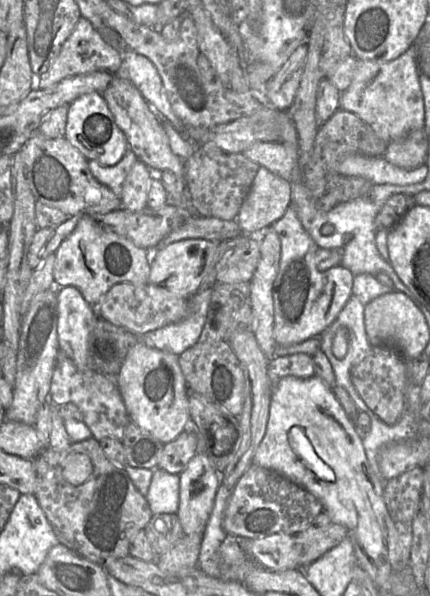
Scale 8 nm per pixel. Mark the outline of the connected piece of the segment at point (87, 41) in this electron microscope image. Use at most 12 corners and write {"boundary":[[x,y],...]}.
{"boundary":[[81,16],[34,89],[97,71],[115,73],[121,51]]}

